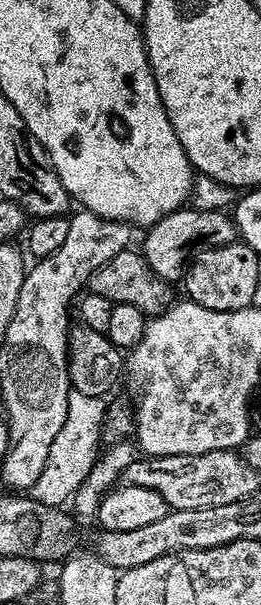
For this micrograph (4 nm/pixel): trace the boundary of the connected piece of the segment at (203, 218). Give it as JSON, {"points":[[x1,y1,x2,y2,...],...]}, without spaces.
{"points":[[182,208,163,216,151,227,144,231,145,243,139,246,140,253,145,255,145,263,161,278,173,282,180,279,190,261,191,255,198,248,210,246,225,246,234,241,235,227,232,217,222,210,197,210]]}

